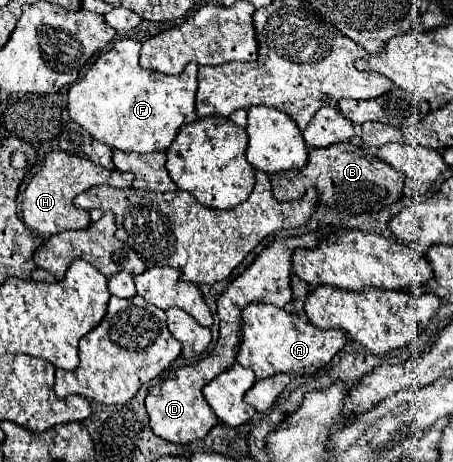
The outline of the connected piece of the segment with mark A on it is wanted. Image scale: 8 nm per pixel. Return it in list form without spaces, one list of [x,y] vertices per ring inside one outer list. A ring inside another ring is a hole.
[[[267,303],[247,305],[241,317],[243,333],[237,363],[253,369],[257,379],[273,377],[277,373],[287,373],[291,377],[311,375],[317,369],[325,367],[347,343],[341,329],[317,329],[297,313],[287,313],[285,309]]]

